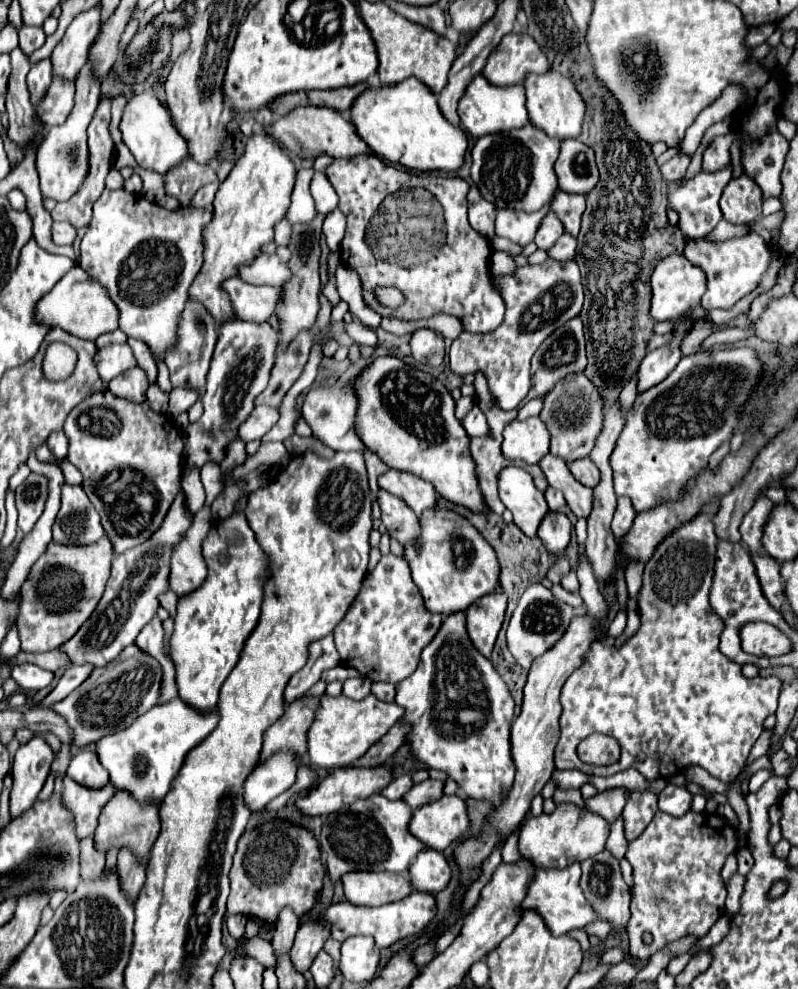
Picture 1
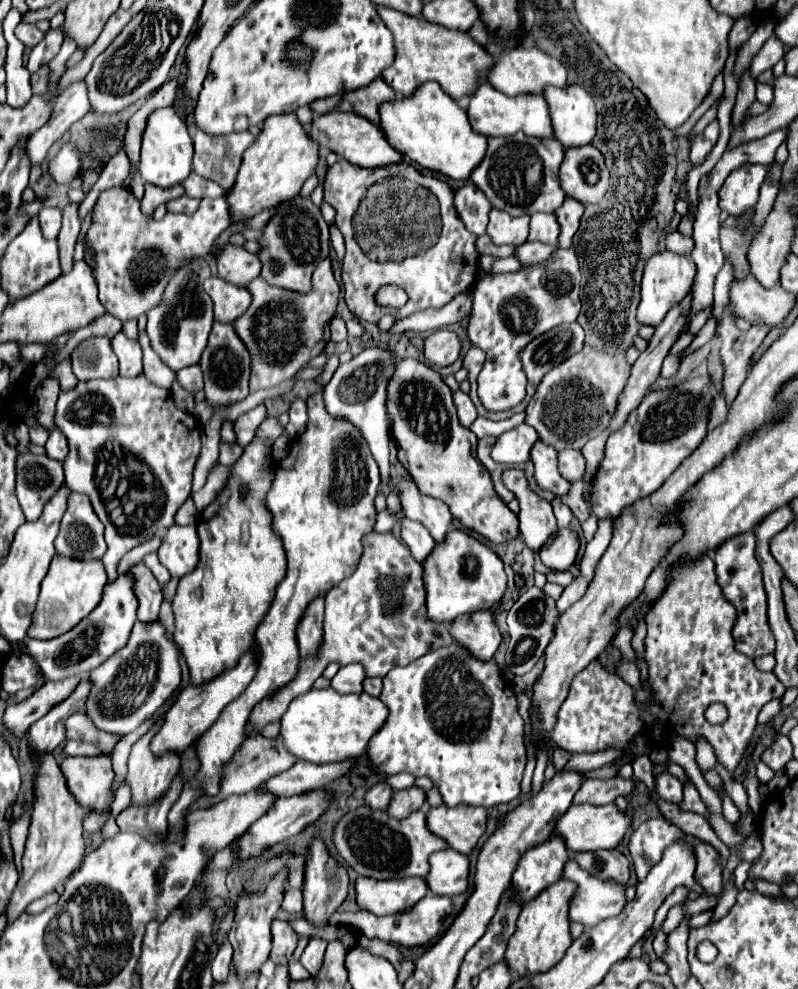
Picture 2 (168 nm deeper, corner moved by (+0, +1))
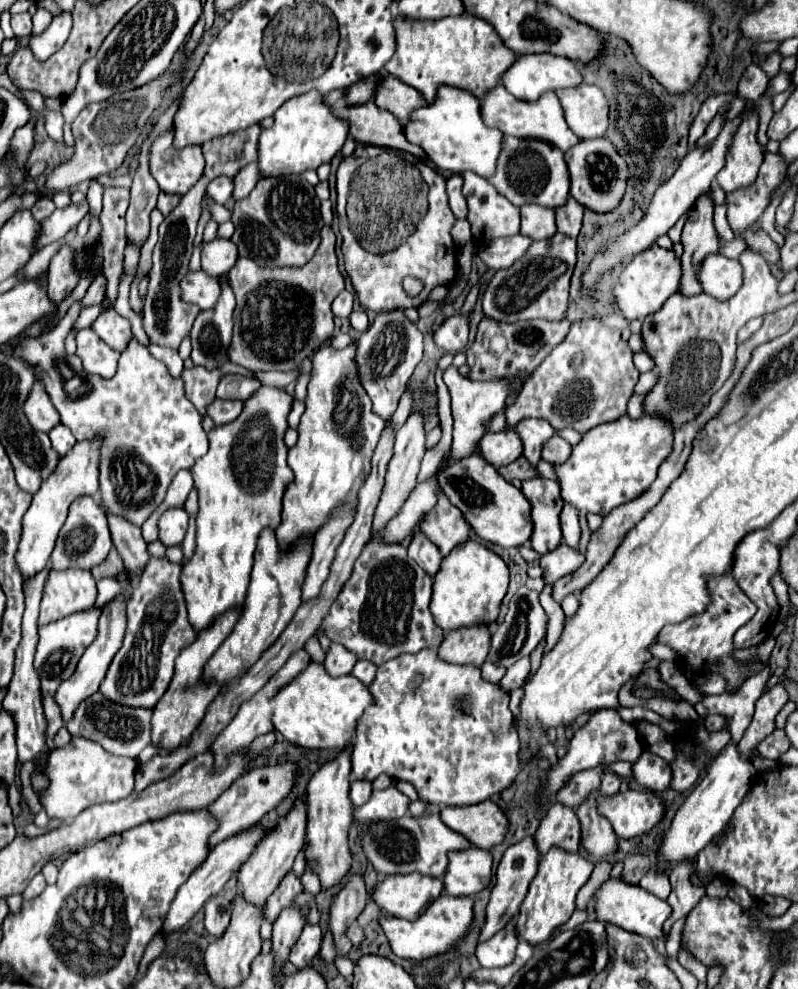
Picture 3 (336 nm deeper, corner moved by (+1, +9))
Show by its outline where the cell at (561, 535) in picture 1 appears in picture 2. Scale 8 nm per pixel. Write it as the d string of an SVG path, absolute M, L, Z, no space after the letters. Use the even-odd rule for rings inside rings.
M558 530L558 534L552 538L552 542L548 542L542 550L540 550L540 558L544 562L546 568L550 570L570 570L576 562L578 556L578 534L572 530Z

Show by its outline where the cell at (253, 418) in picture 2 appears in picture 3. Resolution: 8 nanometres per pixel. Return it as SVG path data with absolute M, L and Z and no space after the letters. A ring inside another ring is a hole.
M213 400L213 404L207 408L207 414L213 418L215 426L223 426L233 422L241 414L241 400Z

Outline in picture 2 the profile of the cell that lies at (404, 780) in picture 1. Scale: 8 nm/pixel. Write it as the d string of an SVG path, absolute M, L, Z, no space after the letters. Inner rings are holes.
M378 782L366 792L364 802L370 810L386 810L386 804L390 802L390 796L392 796L390 786L384 784L384 782Z

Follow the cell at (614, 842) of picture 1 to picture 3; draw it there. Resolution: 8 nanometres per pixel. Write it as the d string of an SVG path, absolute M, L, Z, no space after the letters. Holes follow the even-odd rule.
M605 772L603 782L601 782L601 792L607 794L607 796L611 796L611 794L617 794L619 792L619 786L621 786L621 778L617 774Z

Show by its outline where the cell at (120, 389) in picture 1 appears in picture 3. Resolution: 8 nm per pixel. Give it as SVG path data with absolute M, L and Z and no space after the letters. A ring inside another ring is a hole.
M113 308L99 314L99 318L91 324L91 328L105 344L109 344L117 352L123 352L125 344L129 344L129 340L133 338L129 322L123 316L119 316Z

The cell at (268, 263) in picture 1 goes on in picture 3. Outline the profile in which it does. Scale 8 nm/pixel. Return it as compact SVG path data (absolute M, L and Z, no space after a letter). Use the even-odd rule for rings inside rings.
M215 238L207 244L203 244L201 266L209 276L223 276L223 274L217 274L221 270L221 266L217 266L217 264L231 264L231 268L233 268L233 264L237 264L237 258L239 258L237 246L231 240Z

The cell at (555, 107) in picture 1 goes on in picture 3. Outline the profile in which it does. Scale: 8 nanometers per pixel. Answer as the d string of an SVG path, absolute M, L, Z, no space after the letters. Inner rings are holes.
M579 84L577 88L565 88L555 92L563 106L563 116L569 128L581 138L605 136L609 122L609 104L597 86Z

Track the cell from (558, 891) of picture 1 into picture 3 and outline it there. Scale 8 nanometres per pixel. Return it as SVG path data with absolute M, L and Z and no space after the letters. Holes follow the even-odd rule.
M607 878L593 894L595 898L595 916L597 920L603 920L605 924L613 924L619 926L623 930L641 934L645 938L663 938L663 922L669 918L671 908L667 902L655 898L653 894L649 894L645 888L637 886L637 884L627 884L623 880L615 880L615 878Z

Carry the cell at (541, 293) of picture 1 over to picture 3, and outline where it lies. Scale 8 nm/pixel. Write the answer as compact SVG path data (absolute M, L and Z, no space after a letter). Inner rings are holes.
M555 234L547 240L533 242L529 246L533 258L525 256L517 260L511 268L499 270L487 284L483 294L483 312L487 318L515 324L521 320L561 320L569 308L569 288L571 274L577 262L577 246L569 236Z

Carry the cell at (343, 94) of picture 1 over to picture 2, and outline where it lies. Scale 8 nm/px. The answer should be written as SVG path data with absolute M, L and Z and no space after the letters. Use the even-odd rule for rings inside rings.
M374 80L370 82L366 88L358 88L350 94L344 94L338 110L346 110L346 112L356 112L368 120L372 120L374 124L380 122L380 114L378 114L378 108L384 104L384 102L392 102L396 100L396 92L382 80Z

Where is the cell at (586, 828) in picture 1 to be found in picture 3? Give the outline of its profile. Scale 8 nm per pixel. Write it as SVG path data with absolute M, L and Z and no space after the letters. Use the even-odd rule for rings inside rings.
M627 790L615 796L599 796L597 812L609 820L619 838L635 838L661 822L665 806L649 790Z

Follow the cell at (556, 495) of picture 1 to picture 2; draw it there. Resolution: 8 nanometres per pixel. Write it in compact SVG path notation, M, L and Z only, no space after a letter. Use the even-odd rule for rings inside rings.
M554 498L554 500L552 500L552 506L554 506L554 514L556 514L556 518L558 518L558 526L560 526L560 528L570 528L570 522L572 522L572 518L574 518L572 510L570 510L568 506L564 506L564 504L560 502L560 498Z

